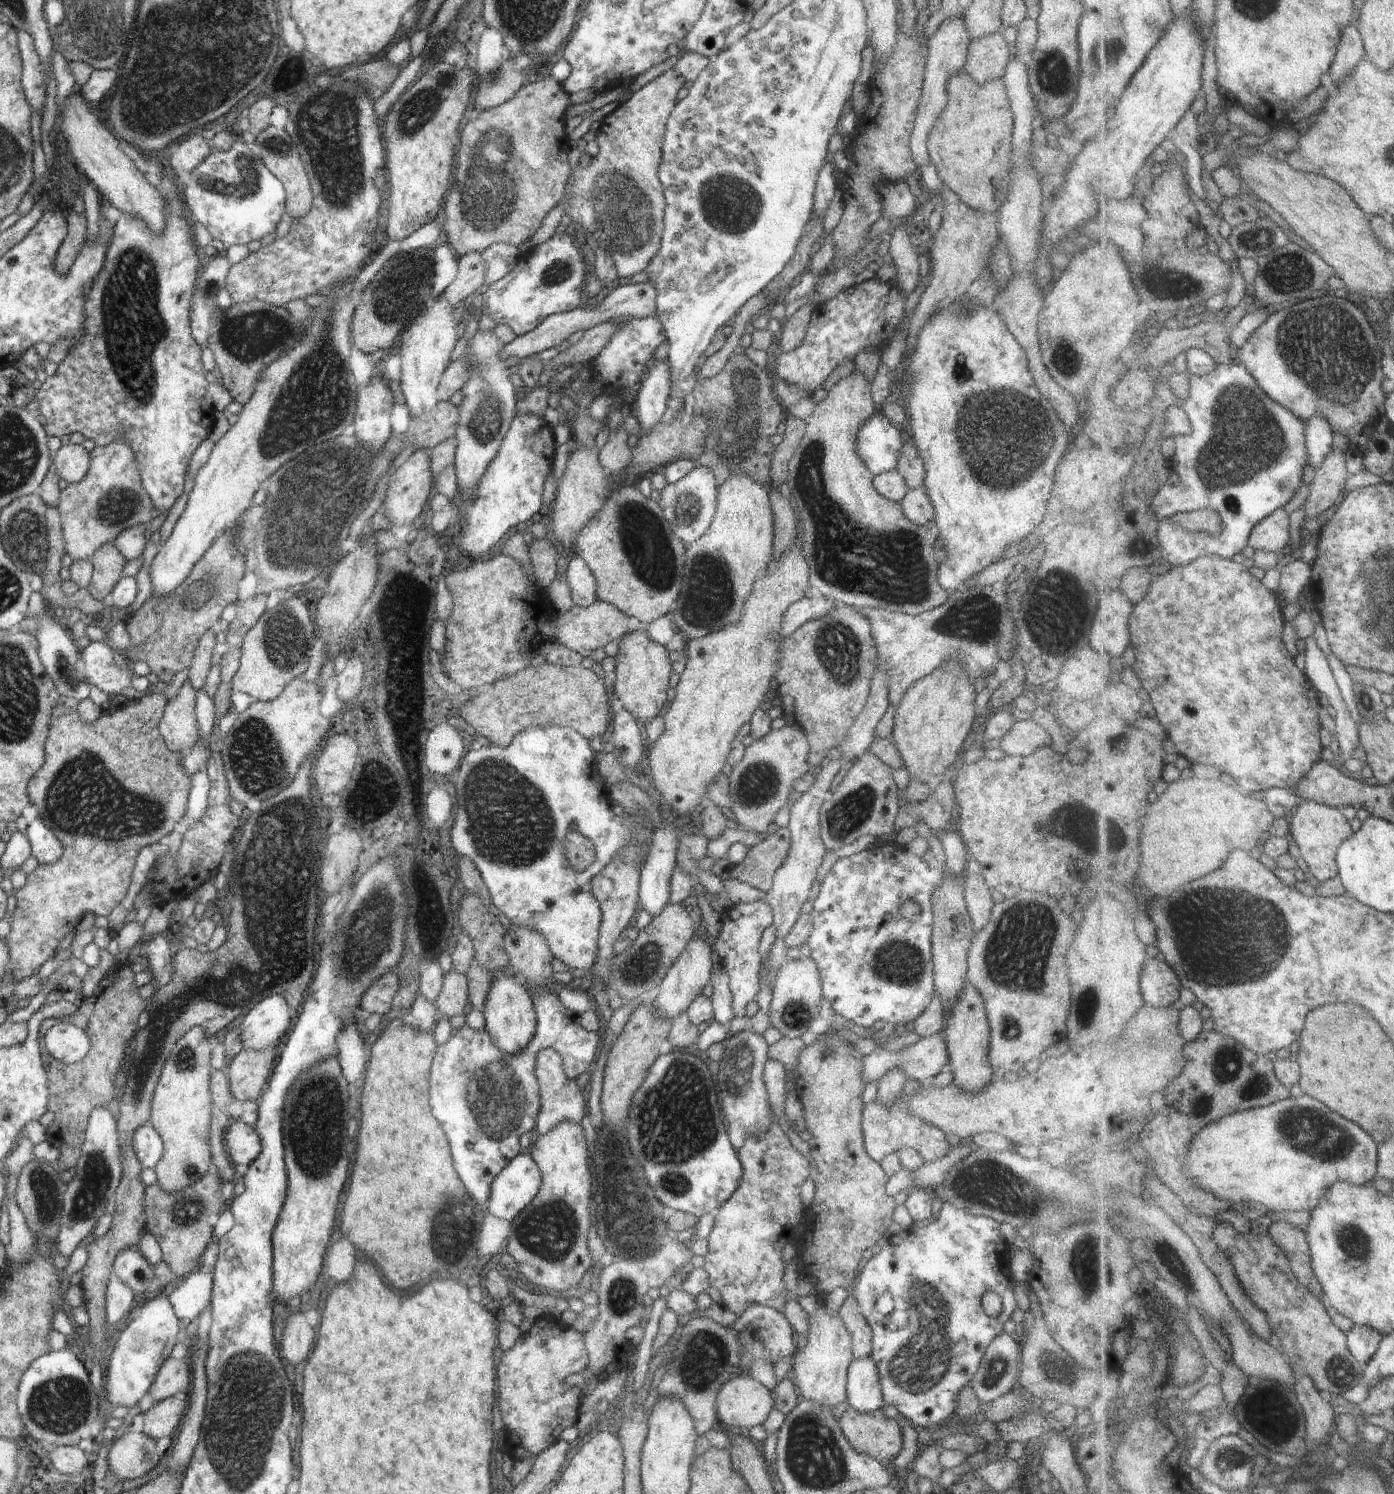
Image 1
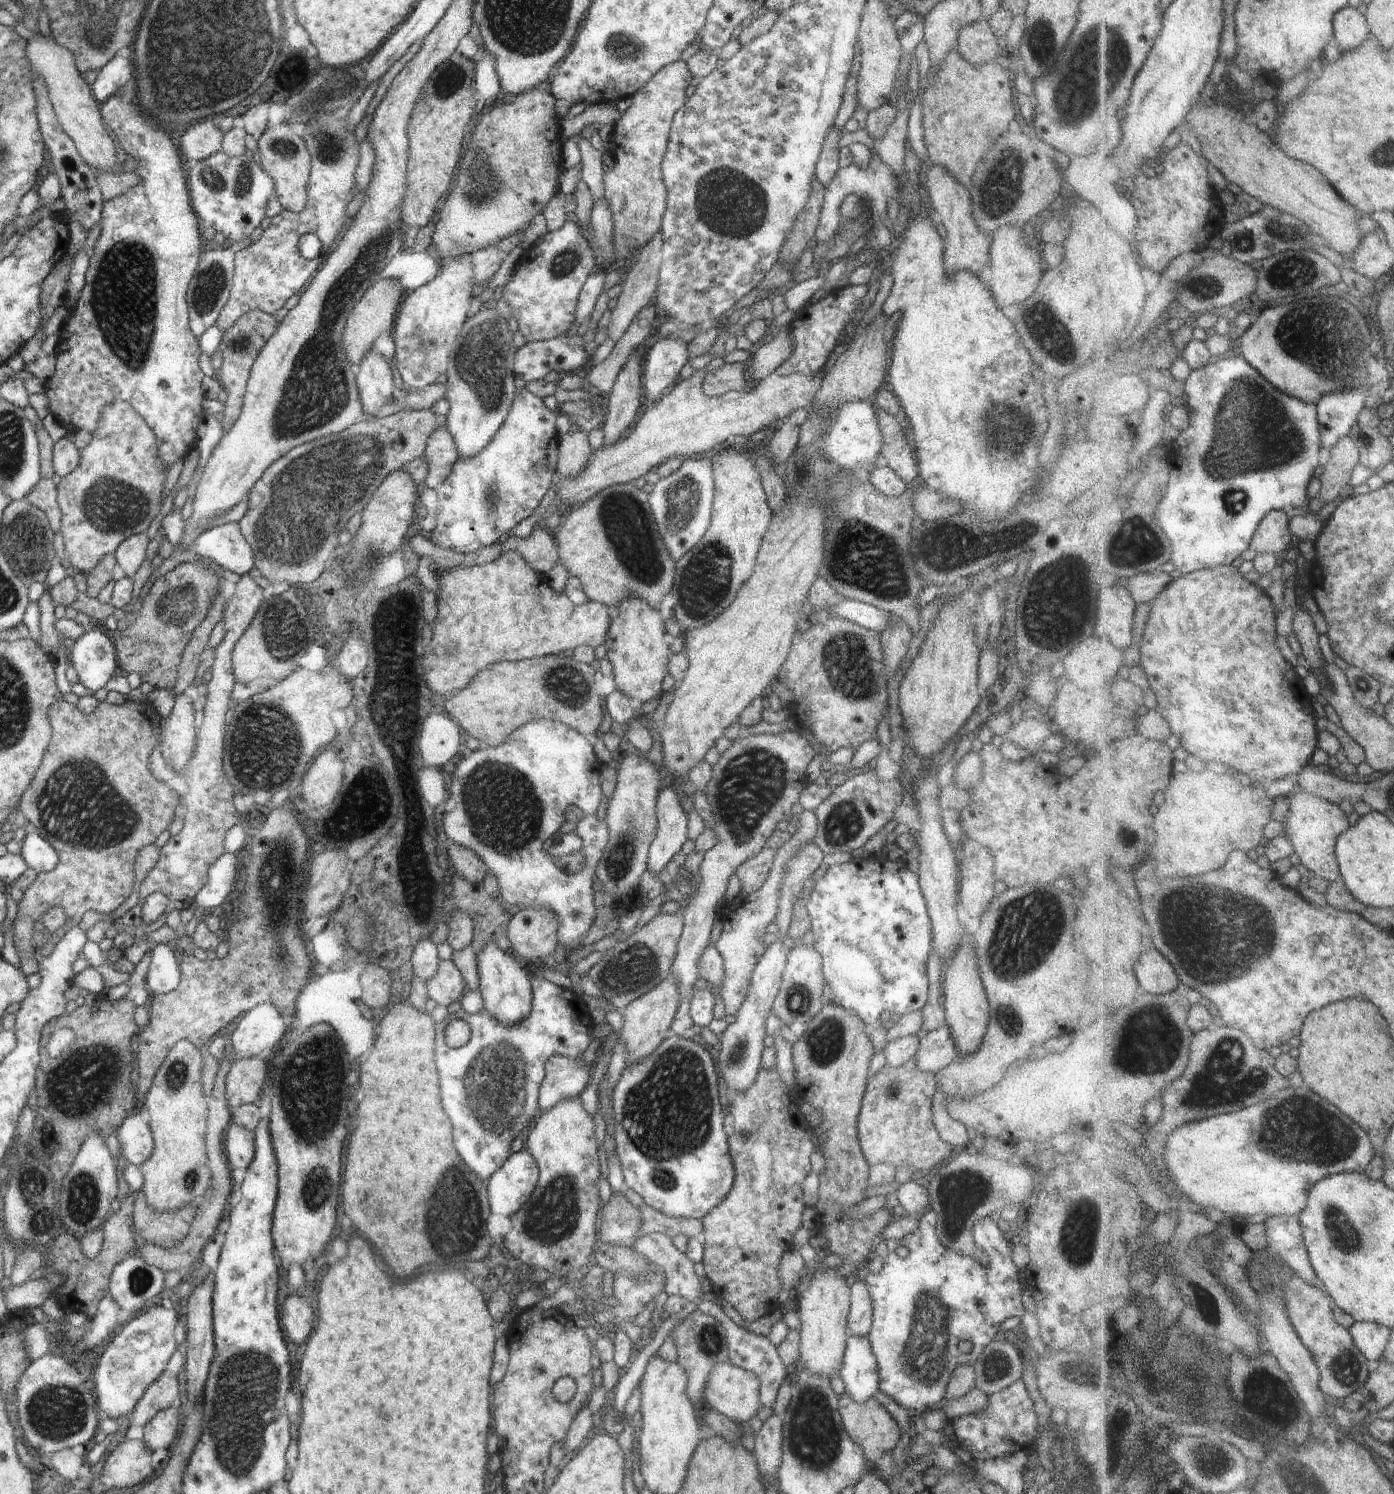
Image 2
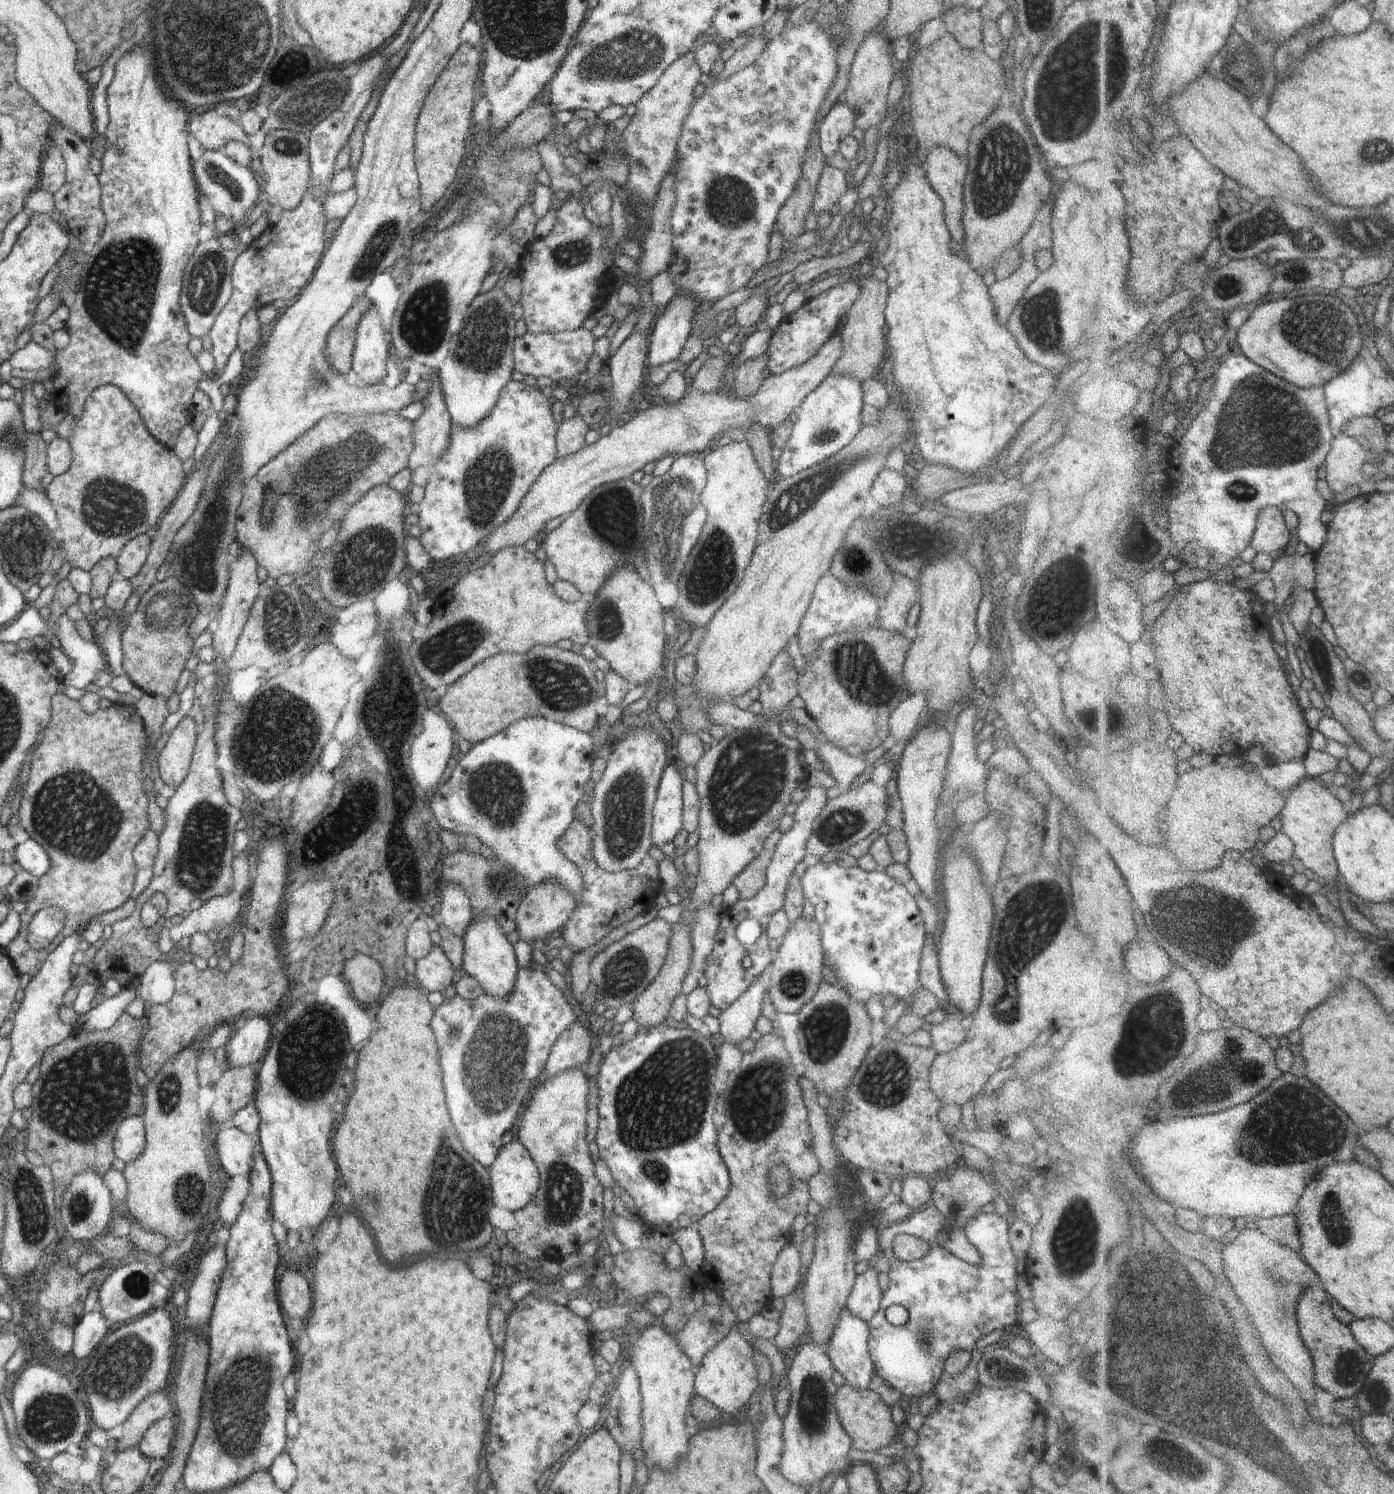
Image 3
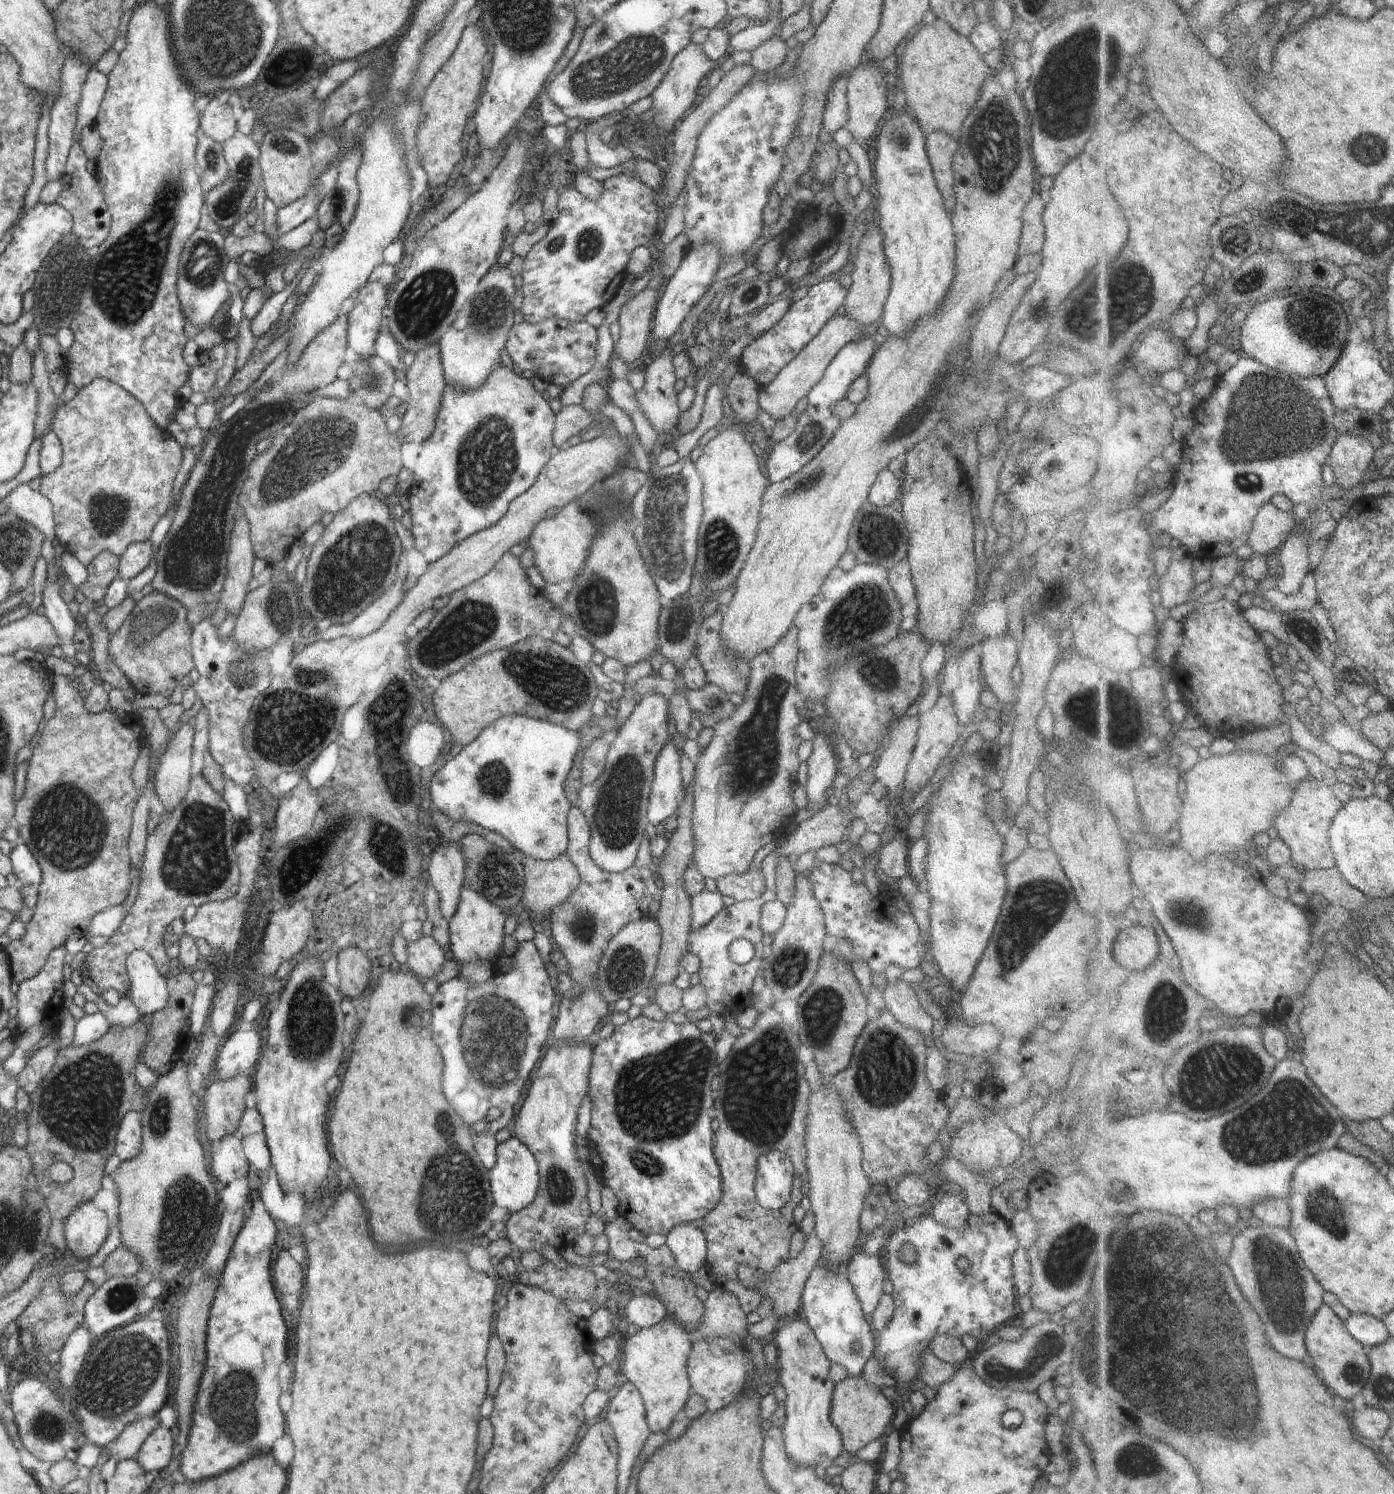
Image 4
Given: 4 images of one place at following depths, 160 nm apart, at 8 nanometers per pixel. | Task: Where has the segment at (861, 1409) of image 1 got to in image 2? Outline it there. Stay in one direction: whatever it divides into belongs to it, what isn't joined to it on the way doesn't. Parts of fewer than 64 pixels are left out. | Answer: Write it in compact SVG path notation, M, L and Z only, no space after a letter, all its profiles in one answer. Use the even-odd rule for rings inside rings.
M848 1332L839 1377L857 1403L875 1396L879 1389L876 1357L867 1337Z

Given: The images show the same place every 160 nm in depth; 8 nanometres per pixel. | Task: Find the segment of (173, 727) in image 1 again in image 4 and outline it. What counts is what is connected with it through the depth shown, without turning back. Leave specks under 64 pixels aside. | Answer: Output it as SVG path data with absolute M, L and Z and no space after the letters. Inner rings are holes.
M188 723L184 724L171 735L166 753L159 757L152 790L164 805L164 814L171 813L188 792L193 778L190 758L195 736L195 729Z

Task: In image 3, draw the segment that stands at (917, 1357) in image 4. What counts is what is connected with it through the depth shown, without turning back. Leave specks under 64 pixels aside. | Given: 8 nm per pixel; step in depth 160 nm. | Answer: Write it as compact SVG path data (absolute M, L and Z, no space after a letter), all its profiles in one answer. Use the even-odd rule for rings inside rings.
M934 1204L914 1212L910 1218L891 1220L891 1224L881 1227L879 1236L880 1253L888 1257L890 1270L887 1272L890 1281L888 1290L881 1296L879 1311L869 1320L869 1337L867 1340L869 1353L873 1360L875 1373L899 1390L906 1396L920 1396L930 1392L936 1383L944 1376L944 1361L952 1350L962 1349L972 1352L976 1342L983 1337L984 1333L1003 1329L1008 1324L1014 1324L1018 1320L1018 1304L1020 1297L1016 1292L1016 1281L1019 1274L1016 1267L1018 1258L1012 1250L1009 1241L1009 1225L1002 1217L1002 1209L994 1213L976 1213L965 1222L965 1238L968 1239L978 1250L982 1262L971 1265L943 1246L936 1244L937 1234L943 1228L944 1218ZM898 1235L910 1235L925 1240L930 1250L920 1260L906 1262L898 1260L893 1254L892 1243ZM893 1304L900 1304L908 1310L908 1321L903 1325L892 1325L886 1319L886 1308Z

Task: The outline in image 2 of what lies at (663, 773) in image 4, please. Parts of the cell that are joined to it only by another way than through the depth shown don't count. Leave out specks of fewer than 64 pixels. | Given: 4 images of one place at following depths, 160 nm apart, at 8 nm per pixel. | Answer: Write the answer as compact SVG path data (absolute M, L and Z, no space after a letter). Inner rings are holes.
M664 787L657 798L657 831L649 846L648 869L666 878L665 866L686 842L687 813L671 787Z

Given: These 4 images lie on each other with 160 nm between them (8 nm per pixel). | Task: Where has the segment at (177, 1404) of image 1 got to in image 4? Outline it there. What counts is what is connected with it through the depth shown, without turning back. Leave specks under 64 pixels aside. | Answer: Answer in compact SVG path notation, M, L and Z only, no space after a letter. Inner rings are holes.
M158 1427L140 1447L136 1460L142 1468L148 1472L150 1470L164 1470L174 1452L178 1452L174 1440L175 1430Z

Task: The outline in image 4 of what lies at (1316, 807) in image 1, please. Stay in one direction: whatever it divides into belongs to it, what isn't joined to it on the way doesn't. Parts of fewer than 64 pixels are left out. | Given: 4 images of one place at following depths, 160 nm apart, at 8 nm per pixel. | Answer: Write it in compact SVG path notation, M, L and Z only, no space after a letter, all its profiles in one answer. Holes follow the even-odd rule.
M1312 776L1301 782L1292 808L1288 808L1288 812L1284 812L1284 816L1280 815L1275 822L1278 836L1293 850L1294 866L1302 865L1310 870L1330 870L1337 866L1338 860L1331 843L1331 828L1342 808L1344 802L1340 802L1331 786Z

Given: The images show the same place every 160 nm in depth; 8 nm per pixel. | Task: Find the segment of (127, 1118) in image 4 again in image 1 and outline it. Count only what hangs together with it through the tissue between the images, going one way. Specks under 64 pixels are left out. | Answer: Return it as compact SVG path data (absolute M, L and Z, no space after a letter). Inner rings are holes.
M150 1124L143 1125L134 1132L132 1143L136 1150L136 1158L140 1160L144 1169L154 1169L164 1152L164 1142L160 1134Z

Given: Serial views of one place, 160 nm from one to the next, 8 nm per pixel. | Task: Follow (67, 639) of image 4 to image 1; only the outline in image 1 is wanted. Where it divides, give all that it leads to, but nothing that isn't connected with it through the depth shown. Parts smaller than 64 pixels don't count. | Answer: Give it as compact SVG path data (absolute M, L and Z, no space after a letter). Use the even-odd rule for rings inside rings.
M90 642L84 650L80 650L85 666L85 680L105 692L110 698L124 695L135 677L130 663L127 666L116 664L114 653L104 642Z

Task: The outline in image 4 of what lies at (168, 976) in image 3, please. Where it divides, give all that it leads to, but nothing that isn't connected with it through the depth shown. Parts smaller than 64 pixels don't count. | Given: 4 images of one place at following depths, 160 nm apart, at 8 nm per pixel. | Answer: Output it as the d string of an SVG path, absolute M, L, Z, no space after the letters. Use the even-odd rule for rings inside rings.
M143 950L134 951L125 962L131 982L129 998L141 1016L153 1015L168 1002L167 979L156 968L152 957Z

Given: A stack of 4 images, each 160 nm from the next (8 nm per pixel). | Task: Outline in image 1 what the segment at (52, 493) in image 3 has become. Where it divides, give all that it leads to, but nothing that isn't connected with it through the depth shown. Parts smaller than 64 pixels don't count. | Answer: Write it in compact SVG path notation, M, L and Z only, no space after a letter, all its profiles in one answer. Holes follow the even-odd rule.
M126 440L96 445L89 454L91 464L86 478L68 484L61 491L57 507L65 551L73 562L91 561L100 546L114 543L122 530L138 524L149 524L154 515L154 506L144 490L136 466L136 456Z

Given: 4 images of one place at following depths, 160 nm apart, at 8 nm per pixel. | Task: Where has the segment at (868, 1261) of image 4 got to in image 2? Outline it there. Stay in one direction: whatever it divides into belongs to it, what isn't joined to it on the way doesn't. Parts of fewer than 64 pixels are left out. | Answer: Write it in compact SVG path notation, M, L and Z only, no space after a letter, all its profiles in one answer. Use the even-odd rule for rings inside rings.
M858 1280L851 1286L848 1332L866 1337L871 1329L872 1317L873 1302L867 1284Z

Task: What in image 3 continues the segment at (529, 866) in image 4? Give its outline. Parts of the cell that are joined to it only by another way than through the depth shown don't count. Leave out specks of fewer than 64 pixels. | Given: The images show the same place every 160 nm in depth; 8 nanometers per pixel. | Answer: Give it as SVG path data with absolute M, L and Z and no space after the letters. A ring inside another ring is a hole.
M556 879L543 880L532 885L529 891L523 893L516 915L517 932L515 937L522 938L531 945L535 940L546 940L545 936L562 928L577 905L575 896L564 888L564 885L557 883Z

